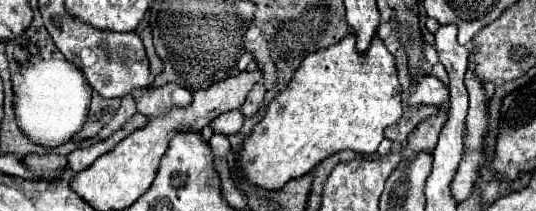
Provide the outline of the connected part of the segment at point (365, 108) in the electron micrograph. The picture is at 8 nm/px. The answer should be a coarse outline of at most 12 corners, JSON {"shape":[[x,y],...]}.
{"shape":[[310,53],[232,157],[278,191],[402,117],[392,53]]}

